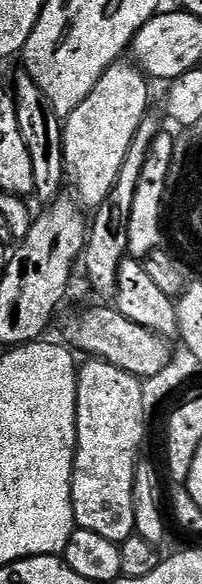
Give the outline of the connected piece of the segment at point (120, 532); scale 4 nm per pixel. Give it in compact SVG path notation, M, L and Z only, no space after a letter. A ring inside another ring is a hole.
M99 358L85 361L85 364L83 361L79 365L76 377L76 457L72 463L72 509L76 528L102 534L102 538L121 545L136 531L135 474L150 412L143 404L144 385L141 377Z

